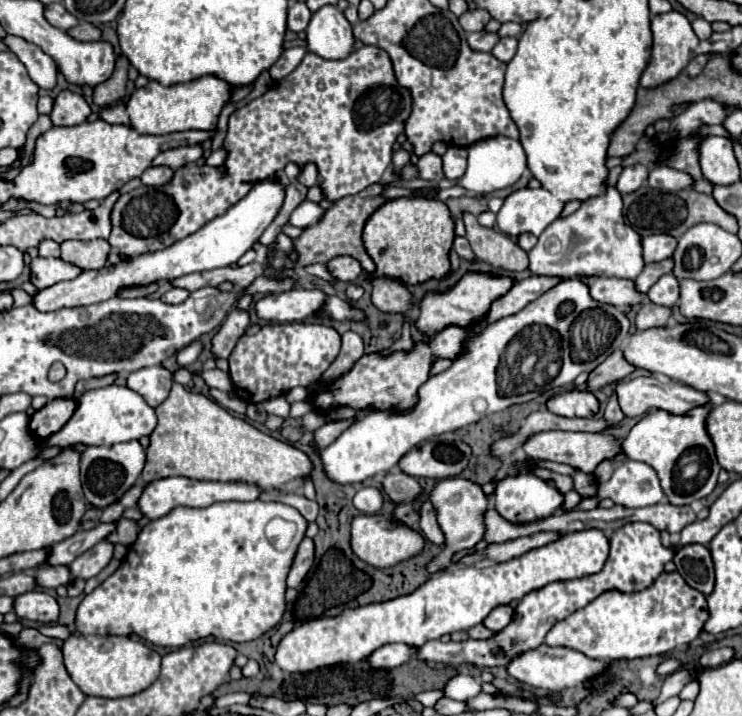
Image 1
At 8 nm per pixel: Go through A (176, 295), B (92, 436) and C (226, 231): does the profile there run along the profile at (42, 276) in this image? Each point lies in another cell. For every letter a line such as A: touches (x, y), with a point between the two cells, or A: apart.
A: apart
B: apart
C: touches (62, 280)

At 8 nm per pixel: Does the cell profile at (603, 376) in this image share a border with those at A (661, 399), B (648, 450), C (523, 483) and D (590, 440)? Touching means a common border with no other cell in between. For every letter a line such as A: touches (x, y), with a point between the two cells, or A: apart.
A: touches (622, 380)
B: apart
C: apart
D: apart

